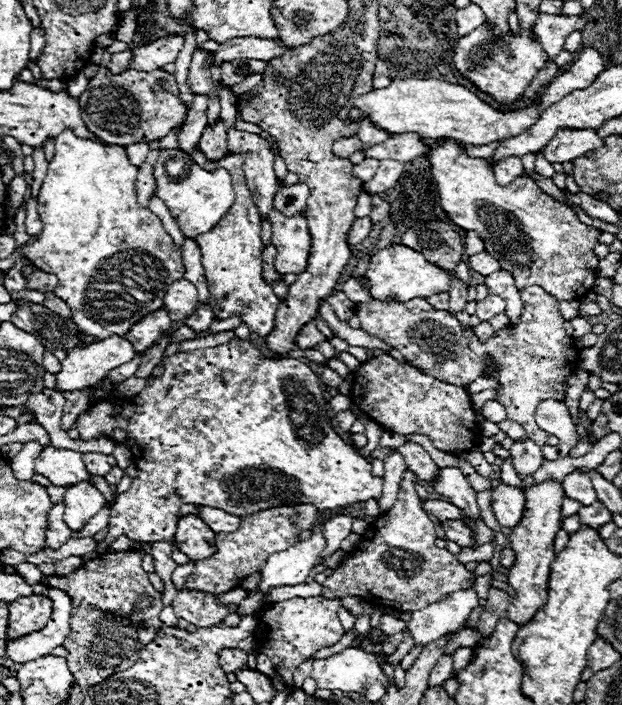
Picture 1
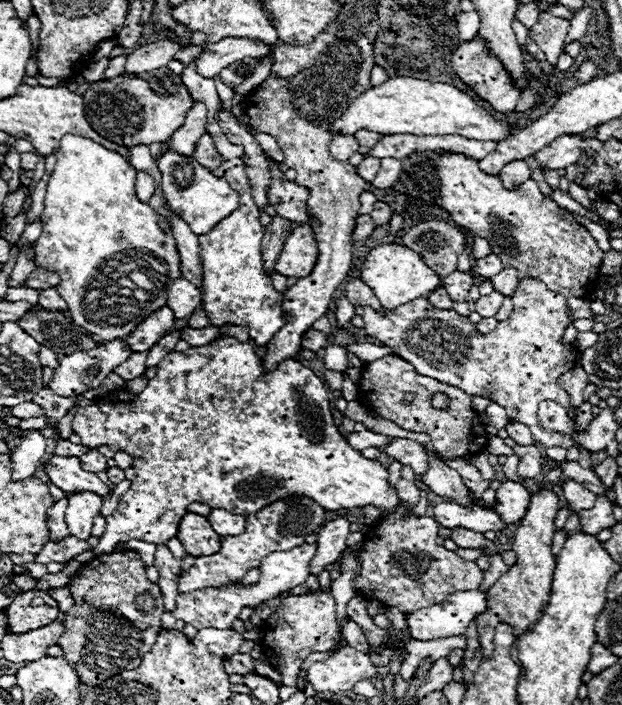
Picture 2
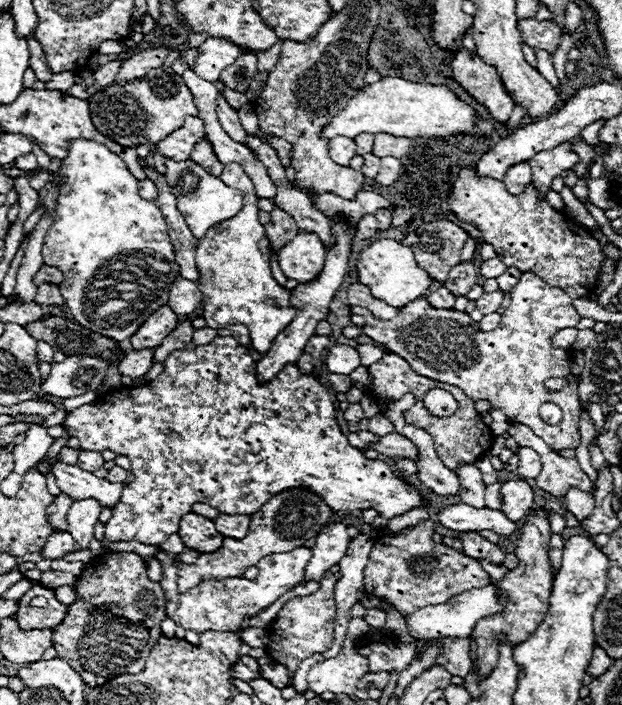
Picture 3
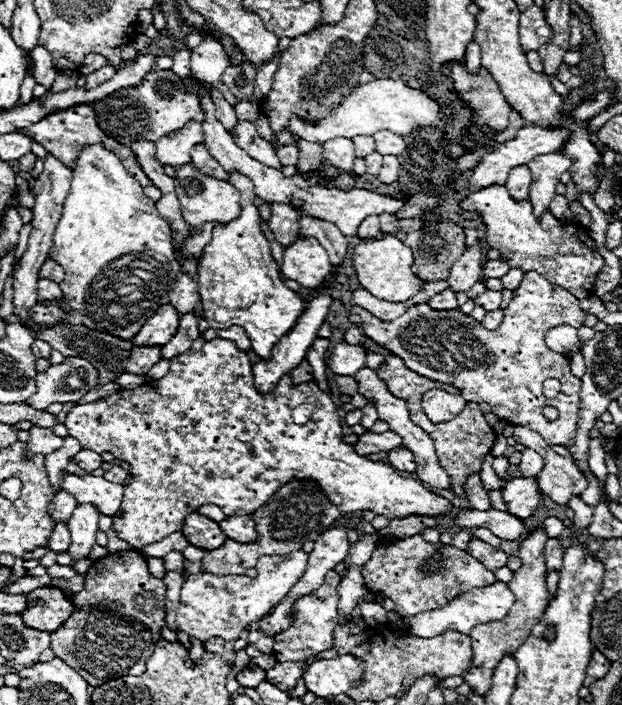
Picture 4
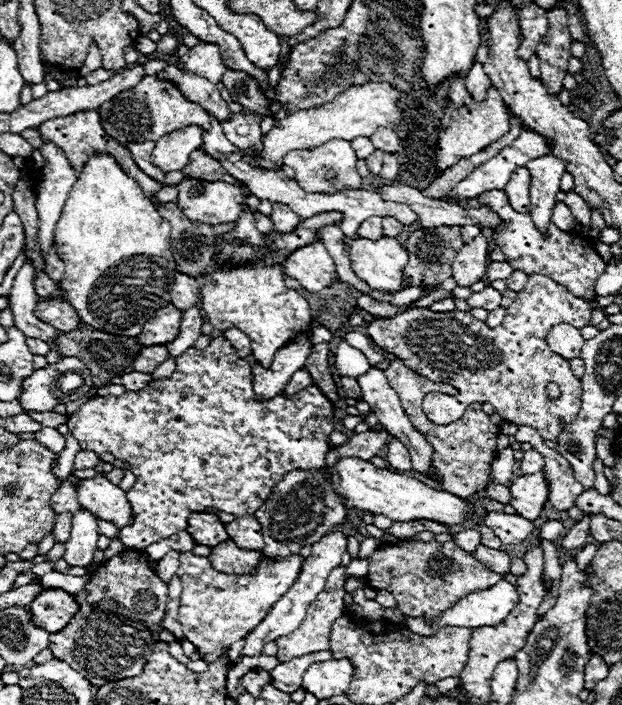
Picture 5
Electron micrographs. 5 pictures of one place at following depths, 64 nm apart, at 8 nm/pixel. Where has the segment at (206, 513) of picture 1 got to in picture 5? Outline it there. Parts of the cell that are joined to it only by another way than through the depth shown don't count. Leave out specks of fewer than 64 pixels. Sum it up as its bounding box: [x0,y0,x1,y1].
[226,516,264,552]

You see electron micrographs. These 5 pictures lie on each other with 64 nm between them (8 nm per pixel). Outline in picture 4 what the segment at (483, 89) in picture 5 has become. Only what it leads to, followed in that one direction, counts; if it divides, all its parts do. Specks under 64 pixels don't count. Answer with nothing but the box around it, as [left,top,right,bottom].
[466,44,480,74]

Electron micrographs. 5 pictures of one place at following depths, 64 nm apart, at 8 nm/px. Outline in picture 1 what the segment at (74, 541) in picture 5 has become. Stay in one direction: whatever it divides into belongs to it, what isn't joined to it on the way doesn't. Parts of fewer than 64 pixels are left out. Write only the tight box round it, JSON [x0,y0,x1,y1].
[64,484,104,532]

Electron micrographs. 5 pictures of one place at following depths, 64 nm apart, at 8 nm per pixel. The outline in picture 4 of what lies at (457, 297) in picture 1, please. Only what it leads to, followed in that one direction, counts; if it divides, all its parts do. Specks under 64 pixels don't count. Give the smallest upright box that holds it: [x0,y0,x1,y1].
[448,242,486,292]

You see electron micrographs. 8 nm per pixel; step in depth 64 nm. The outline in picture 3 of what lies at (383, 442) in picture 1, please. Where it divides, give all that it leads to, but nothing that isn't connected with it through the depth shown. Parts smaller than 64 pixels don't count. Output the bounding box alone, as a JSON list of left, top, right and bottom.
[348,430,376,448]

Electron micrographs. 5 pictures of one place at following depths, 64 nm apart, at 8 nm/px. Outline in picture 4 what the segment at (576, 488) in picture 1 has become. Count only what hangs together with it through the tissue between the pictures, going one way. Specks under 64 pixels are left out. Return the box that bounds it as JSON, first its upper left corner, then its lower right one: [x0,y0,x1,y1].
[568,498,592,538]

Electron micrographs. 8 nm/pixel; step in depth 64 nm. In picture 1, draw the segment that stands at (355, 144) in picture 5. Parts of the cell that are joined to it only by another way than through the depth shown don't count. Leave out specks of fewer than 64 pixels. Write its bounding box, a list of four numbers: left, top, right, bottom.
[356,120,392,150]

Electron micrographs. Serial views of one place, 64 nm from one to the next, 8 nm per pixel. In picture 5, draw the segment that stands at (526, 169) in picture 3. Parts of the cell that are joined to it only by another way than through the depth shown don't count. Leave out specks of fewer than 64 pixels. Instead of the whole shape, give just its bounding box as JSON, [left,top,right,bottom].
[504,168,530,212]

